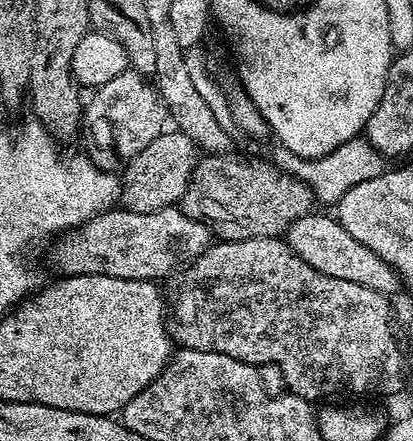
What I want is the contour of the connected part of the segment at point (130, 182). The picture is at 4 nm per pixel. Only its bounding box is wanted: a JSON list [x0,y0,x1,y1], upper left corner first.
[120,131,200,211]

